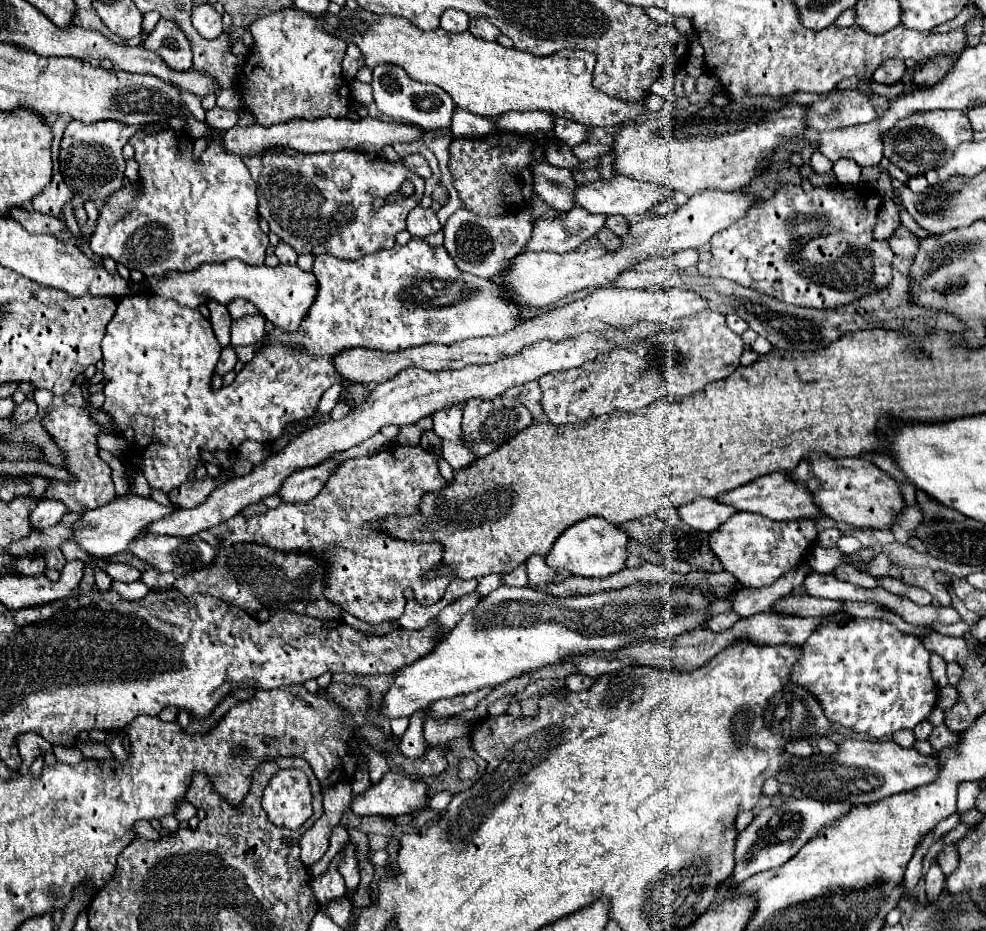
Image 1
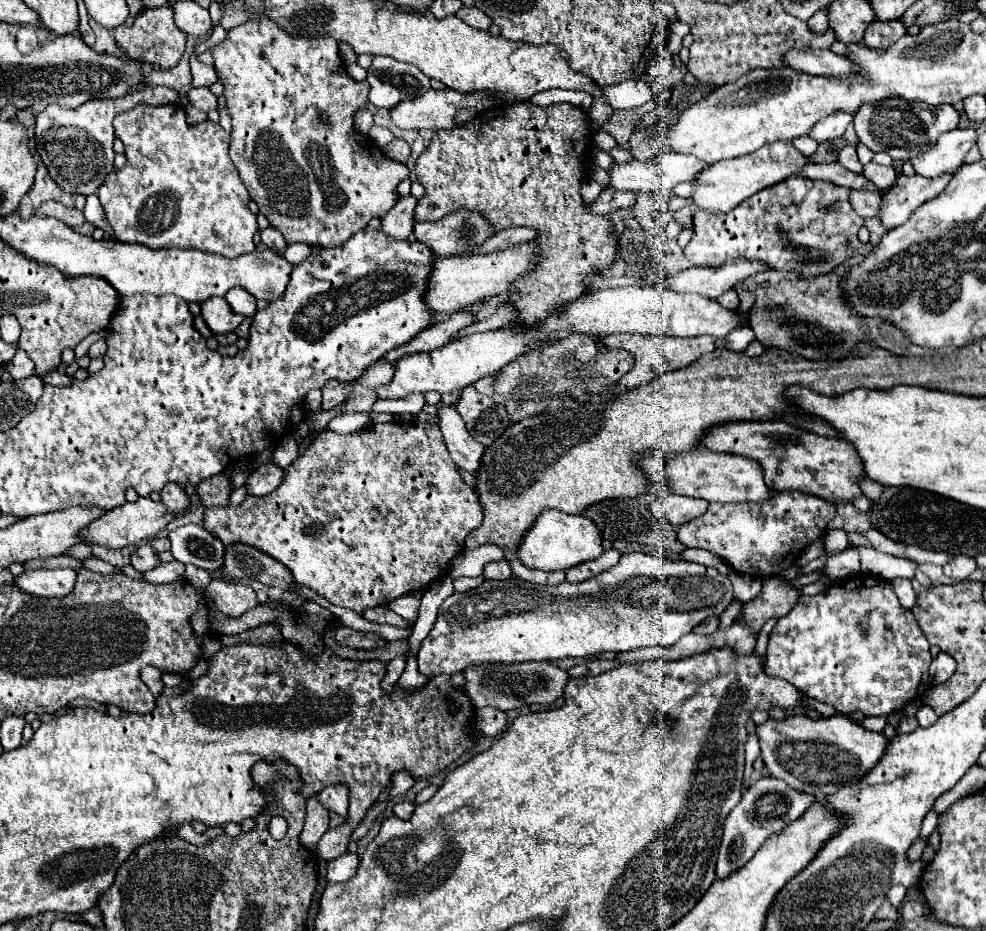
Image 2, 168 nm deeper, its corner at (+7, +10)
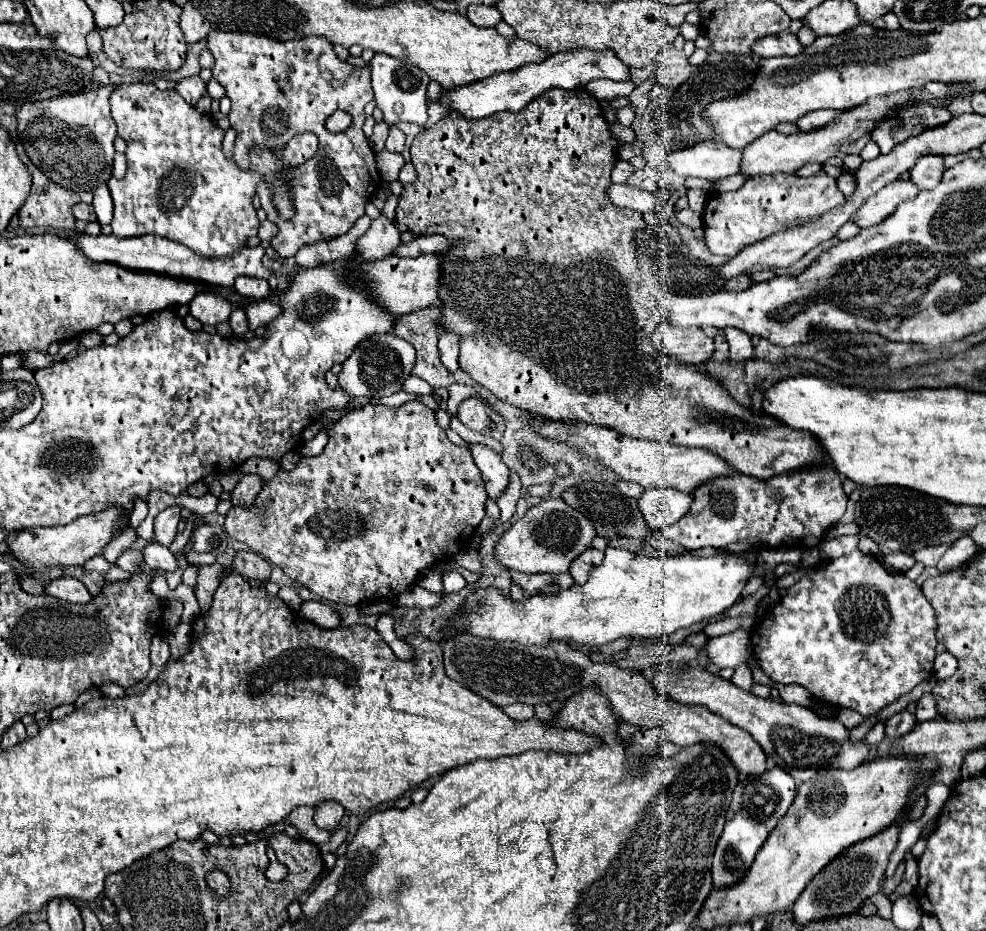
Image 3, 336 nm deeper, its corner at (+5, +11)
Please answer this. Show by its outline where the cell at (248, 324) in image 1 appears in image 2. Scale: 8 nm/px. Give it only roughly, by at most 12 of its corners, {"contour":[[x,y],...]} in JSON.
{"contour":[[225,297],[199,303],[203,321],[215,335],[235,331],[245,319]]}

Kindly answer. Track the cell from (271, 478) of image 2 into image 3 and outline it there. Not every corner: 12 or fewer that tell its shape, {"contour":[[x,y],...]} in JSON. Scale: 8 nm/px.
{"contour":[[245,474],[235,486],[233,506],[252,506],[263,478]]}

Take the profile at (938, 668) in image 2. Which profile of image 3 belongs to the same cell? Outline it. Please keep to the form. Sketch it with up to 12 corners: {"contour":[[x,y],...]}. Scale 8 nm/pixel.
{"contour":[[949,652],[935,658],[939,680],[953,676],[957,660]]}

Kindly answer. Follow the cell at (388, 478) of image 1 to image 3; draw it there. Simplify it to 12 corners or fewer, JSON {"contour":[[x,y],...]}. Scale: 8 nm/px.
{"contour":[[367,404],[225,532],[317,596],[397,598],[485,514],[435,412]]}

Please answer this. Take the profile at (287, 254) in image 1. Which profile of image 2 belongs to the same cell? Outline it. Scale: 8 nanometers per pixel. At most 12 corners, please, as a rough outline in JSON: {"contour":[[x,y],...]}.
{"contour":[[275,227],[261,231],[267,247],[285,249],[285,239]]}

